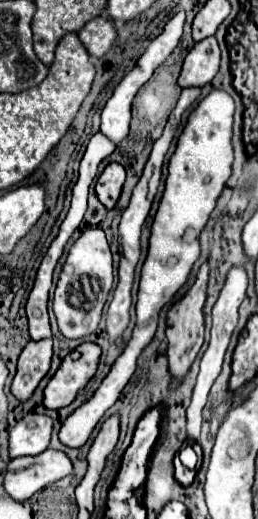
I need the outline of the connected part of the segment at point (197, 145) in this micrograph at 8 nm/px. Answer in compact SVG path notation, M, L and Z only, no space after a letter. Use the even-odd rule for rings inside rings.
M211 90L197 108L189 114L187 126L183 128L177 148L169 160L169 174L165 180L165 192L159 202L159 210L155 214L153 226L151 226L151 238L149 238L149 254L145 258L143 270L141 270L141 282L139 282L139 294L137 294L137 322L133 328L133 336L127 342L125 350L119 354L119 358L113 362L111 372L105 376L101 386L95 390L95 394L83 402L61 426L59 440L69 448L81 448L101 416L107 408L111 408L129 378L135 372L135 362L143 348L153 340L153 334L157 330L157 318L161 308L175 296L175 292L187 282L191 266L199 258L199 238L193 238L191 242L185 240L187 232L193 230L195 236L203 230L203 226L209 220L209 214L215 208L215 202L231 176L231 164L233 164L233 98L225 90Z

